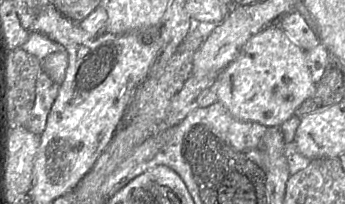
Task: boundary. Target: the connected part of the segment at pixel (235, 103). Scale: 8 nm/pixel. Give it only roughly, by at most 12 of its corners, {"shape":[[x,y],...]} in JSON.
{"shape":[[278,25],[220,72],[235,119],[280,128],[316,90]]}

